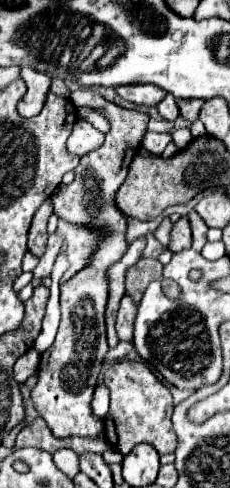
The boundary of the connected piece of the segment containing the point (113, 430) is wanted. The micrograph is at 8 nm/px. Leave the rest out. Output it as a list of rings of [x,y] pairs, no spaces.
[[[117,361],[105,371],[105,385],[111,393],[111,407],[105,417],[105,437],[113,449],[127,455],[135,445],[149,443],[159,455],[173,453],[177,447],[177,437],[171,425],[173,397],[171,391],[151,373],[151,369],[141,361]]]

